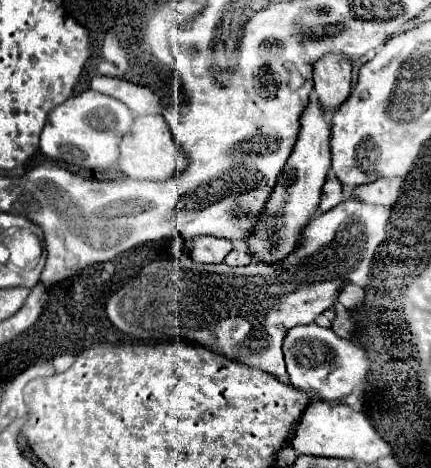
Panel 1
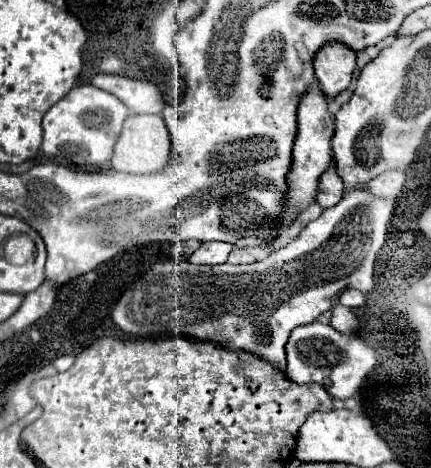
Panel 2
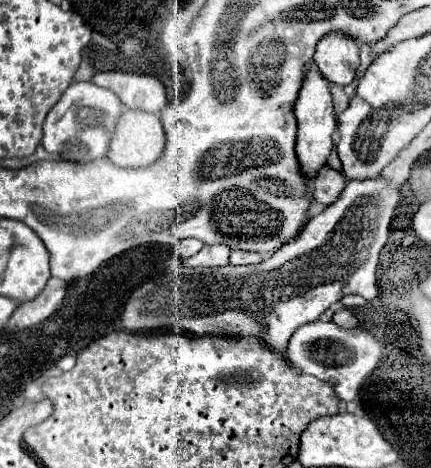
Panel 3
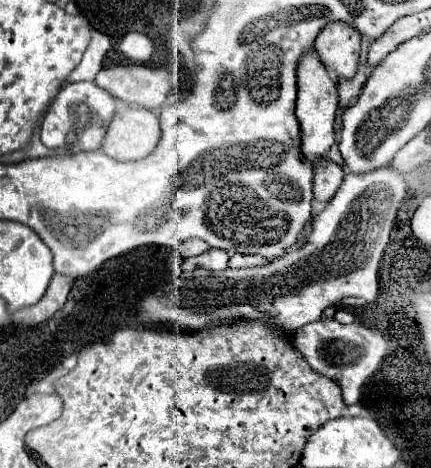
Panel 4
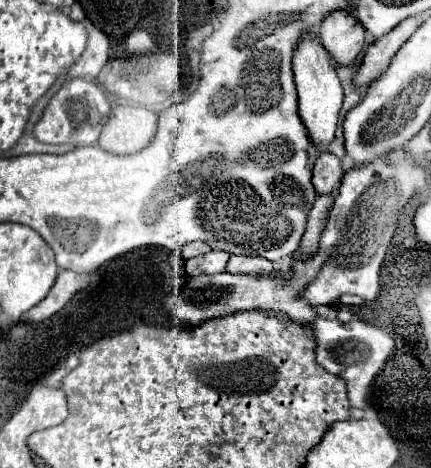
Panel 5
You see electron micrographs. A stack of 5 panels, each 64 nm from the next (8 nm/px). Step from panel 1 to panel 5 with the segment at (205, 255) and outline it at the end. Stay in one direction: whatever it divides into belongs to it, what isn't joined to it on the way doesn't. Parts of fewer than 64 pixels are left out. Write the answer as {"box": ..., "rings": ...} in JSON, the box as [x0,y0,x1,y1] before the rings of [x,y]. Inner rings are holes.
{"box":[186,250,230,276],"rings":[[[212,250],[208,254],[202,254],[202,256],[186,260],[186,272],[190,276],[200,276],[200,274],[210,274],[212,276],[212,274],[220,274],[220,272],[224,272],[228,258],[230,258],[228,252]]]}

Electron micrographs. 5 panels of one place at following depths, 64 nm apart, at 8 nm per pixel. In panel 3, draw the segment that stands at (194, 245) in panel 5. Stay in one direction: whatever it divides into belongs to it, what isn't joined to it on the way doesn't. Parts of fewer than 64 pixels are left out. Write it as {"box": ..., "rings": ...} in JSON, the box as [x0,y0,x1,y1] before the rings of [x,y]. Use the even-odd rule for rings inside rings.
{"box":[178,238,204,260],"rings":[[[186,238],[186,240],[182,240],[180,242],[180,246],[178,246],[178,256],[182,258],[182,260],[186,260],[186,258],[190,258],[192,254],[196,254],[196,252],[200,252],[204,248],[204,244],[200,242],[200,240],[196,240],[196,238]]]}

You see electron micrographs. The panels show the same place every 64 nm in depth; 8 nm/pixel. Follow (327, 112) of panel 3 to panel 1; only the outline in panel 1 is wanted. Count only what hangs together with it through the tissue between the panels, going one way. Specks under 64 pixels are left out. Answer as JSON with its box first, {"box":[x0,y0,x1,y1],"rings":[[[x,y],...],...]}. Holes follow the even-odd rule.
{"box":[248,98,330,262],"rings":[[[316,98],[308,102],[300,116],[300,132],[294,144],[294,150],[278,178],[278,184],[266,204],[262,218],[256,224],[256,230],[248,236],[250,252],[256,254],[256,260],[276,262],[286,258],[294,248],[300,232],[308,224],[310,216],[314,216],[320,200],[322,186],[330,172],[330,124],[324,118],[324,110],[316,104]]]}

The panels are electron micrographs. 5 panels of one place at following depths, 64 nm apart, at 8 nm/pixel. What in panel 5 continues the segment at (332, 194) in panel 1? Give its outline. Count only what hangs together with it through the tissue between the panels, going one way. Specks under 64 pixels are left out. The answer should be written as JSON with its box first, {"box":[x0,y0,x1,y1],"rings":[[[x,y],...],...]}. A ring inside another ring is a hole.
{"box":[312,152,344,194],"rings":[[[322,152],[316,158],[312,184],[318,194],[332,194],[338,188],[342,176],[344,176],[344,170],[340,166],[340,160],[332,152]]]}

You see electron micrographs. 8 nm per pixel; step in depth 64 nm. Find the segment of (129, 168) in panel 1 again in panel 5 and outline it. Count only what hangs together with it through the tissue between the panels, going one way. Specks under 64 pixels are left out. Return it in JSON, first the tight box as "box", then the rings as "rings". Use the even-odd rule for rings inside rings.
{"box":[100,104,156,154],"rings":[[[114,104],[100,134],[100,148],[112,154],[142,150],[156,132],[156,114],[128,104]]]}

